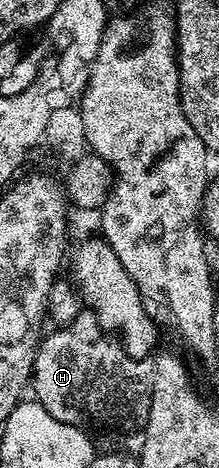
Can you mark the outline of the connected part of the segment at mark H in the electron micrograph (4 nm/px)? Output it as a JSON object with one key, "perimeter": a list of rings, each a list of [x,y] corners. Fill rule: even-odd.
{"perimeter":[[[81,310],[73,322],[48,331],[40,339],[35,355],[33,373],[34,399],[57,422],[65,422],[74,428],[135,428],[146,425],[151,409],[151,368],[142,359],[129,355],[127,349],[114,335],[108,334],[99,324],[95,313]]]}

